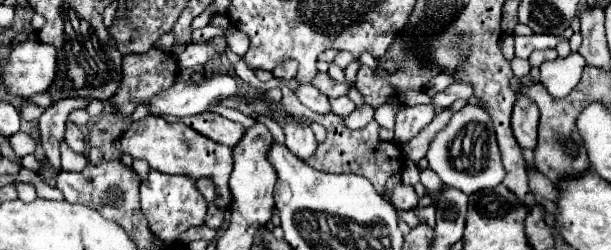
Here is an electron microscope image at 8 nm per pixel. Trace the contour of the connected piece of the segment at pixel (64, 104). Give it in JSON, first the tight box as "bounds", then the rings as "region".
{"bounds":[38,98,90,172],"region":[[[64,98],[46,108],[46,112],[40,116],[38,128],[40,128],[40,142],[46,152],[46,160],[52,164],[56,172],[62,170],[60,166],[60,142],[64,140],[64,128],[66,118],[76,108],[86,108],[90,100],[84,98]]]}

